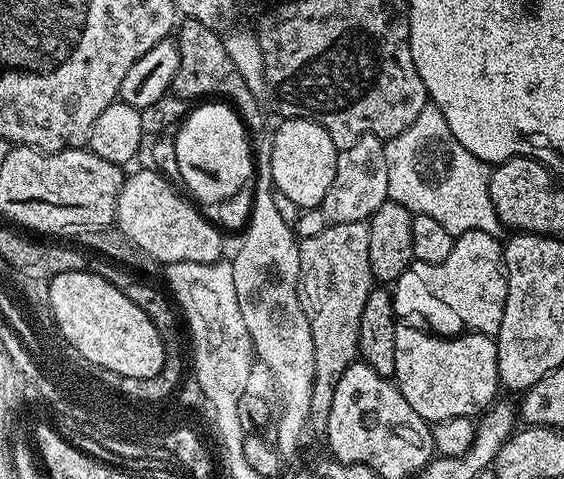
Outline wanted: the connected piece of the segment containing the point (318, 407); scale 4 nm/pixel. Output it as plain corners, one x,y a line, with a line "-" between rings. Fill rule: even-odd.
368,221
359,223
326,224
325,229
310,235
306,241
302,240
298,247
299,271
298,297
302,305
313,341
314,381
311,393
311,405
308,428
316,434
321,425
327,427
330,419
332,400
335,388
339,385
343,373
350,363
358,358
359,322
362,318
363,306
367,303
367,295
375,287
373,272
371,271
371,231

